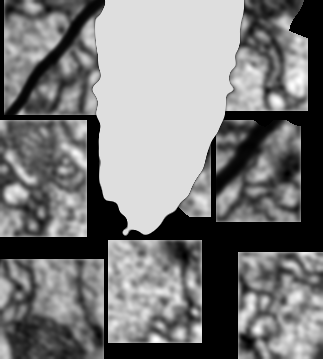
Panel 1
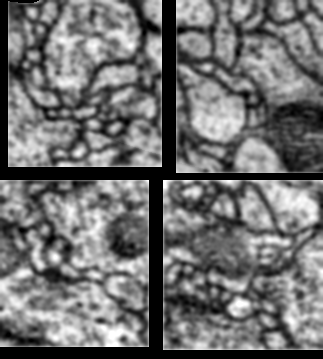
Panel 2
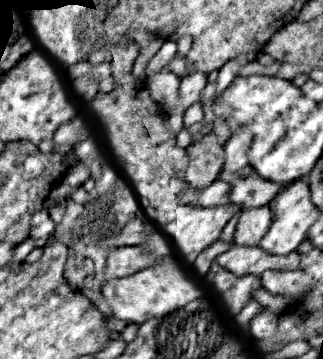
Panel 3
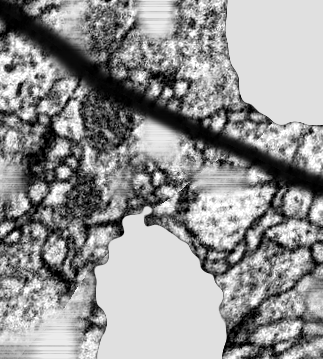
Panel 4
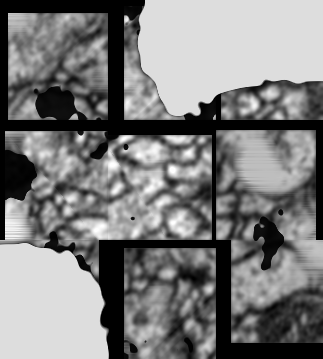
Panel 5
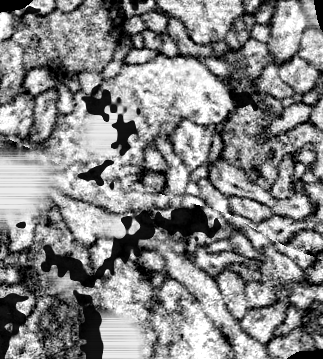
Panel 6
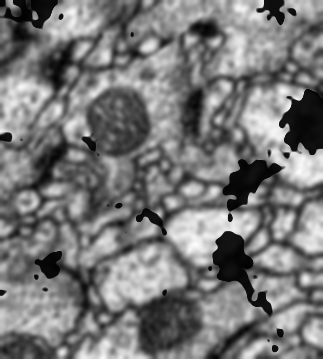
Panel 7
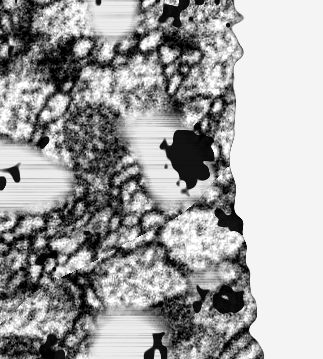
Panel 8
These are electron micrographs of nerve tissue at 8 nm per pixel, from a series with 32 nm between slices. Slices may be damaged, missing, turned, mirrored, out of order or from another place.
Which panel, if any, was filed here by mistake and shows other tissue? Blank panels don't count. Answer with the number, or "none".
6

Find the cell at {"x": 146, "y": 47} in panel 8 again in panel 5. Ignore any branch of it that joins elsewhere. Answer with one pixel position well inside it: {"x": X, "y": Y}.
{"x": 169, "y": 273}

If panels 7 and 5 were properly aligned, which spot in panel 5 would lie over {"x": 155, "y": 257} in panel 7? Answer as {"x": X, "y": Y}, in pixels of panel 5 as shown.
{"x": 276, "y": 263}

